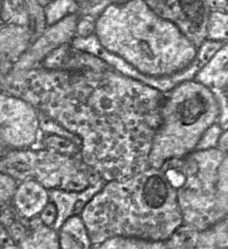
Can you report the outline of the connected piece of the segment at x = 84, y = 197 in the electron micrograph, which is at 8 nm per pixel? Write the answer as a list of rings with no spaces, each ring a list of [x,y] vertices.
[[[101,180],[94,185],[89,185],[80,192],[67,192],[60,188],[47,189],[49,203],[53,203],[57,216],[52,225],[47,226],[59,232],[65,220],[71,216],[80,215],[85,205],[100,192],[107,181]]]

